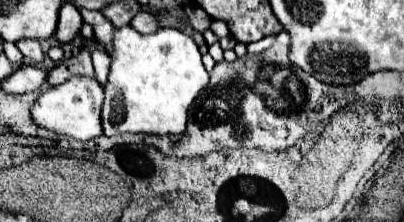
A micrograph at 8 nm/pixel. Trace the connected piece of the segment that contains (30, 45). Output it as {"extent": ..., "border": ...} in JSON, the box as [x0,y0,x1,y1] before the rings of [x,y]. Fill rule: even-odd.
{"extent":[16,39,44,63],"border":[[[22,39],[16,43],[16,47],[22,51],[24,57],[32,59],[34,63],[42,63],[44,61],[44,53],[40,49],[40,43],[36,39]]]}

